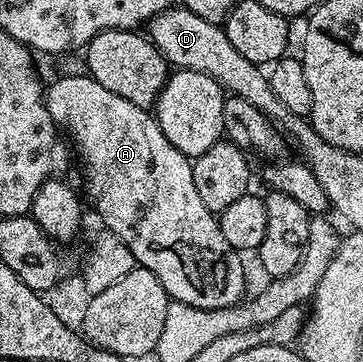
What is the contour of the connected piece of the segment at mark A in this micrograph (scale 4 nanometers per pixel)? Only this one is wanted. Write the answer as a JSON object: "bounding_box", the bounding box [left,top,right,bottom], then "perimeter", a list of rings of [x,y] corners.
{"bounding_box":[45,73,248,310],"perimeter":[[[86,73],[81,75],[65,75],[56,77],[56,82],[46,87],[45,97],[47,100],[47,107],[49,108],[49,114],[53,116],[53,120],[55,121],[56,127],[63,128],[63,125],[67,125],[66,133],[69,135],[71,133],[70,141],[73,143],[75,141],[75,146],[79,149],[79,158],[83,161],[83,174],[87,177],[87,194],[91,197],[91,202],[95,205],[95,210],[99,213],[99,218],[104,223],[102,224],[106,229],[112,230],[113,233],[118,236],[119,239],[124,242],[129,248],[129,252],[133,252],[133,256],[135,257],[136,263],[138,265],[144,266],[149,272],[153,272],[153,276],[155,277],[156,283],[161,287],[162,293],[163,290],[168,299],[172,302],[180,302],[181,304],[189,304],[193,308],[201,308],[202,310],[224,310],[225,308],[229,308],[230,306],[237,306],[240,302],[244,301],[245,295],[248,293],[247,290],[247,274],[243,271],[243,262],[241,259],[240,251],[237,251],[233,248],[233,244],[229,244],[229,240],[225,240],[225,236],[221,233],[221,228],[219,227],[219,219],[216,215],[211,213],[209,208],[205,208],[204,202],[201,201],[201,195],[197,192],[197,184],[193,184],[193,168],[191,167],[192,159],[187,158],[181,152],[177,152],[177,148],[173,148],[173,144],[169,144],[169,140],[165,140],[165,132],[161,132],[161,128],[159,127],[158,122],[155,121],[154,117],[144,107],[138,106],[137,104],[129,104],[129,100],[125,100],[121,96],[117,96],[117,92],[109,92],[109,88],[101,88],[101,84],[97,84],[97,80],[88,76]]]}

